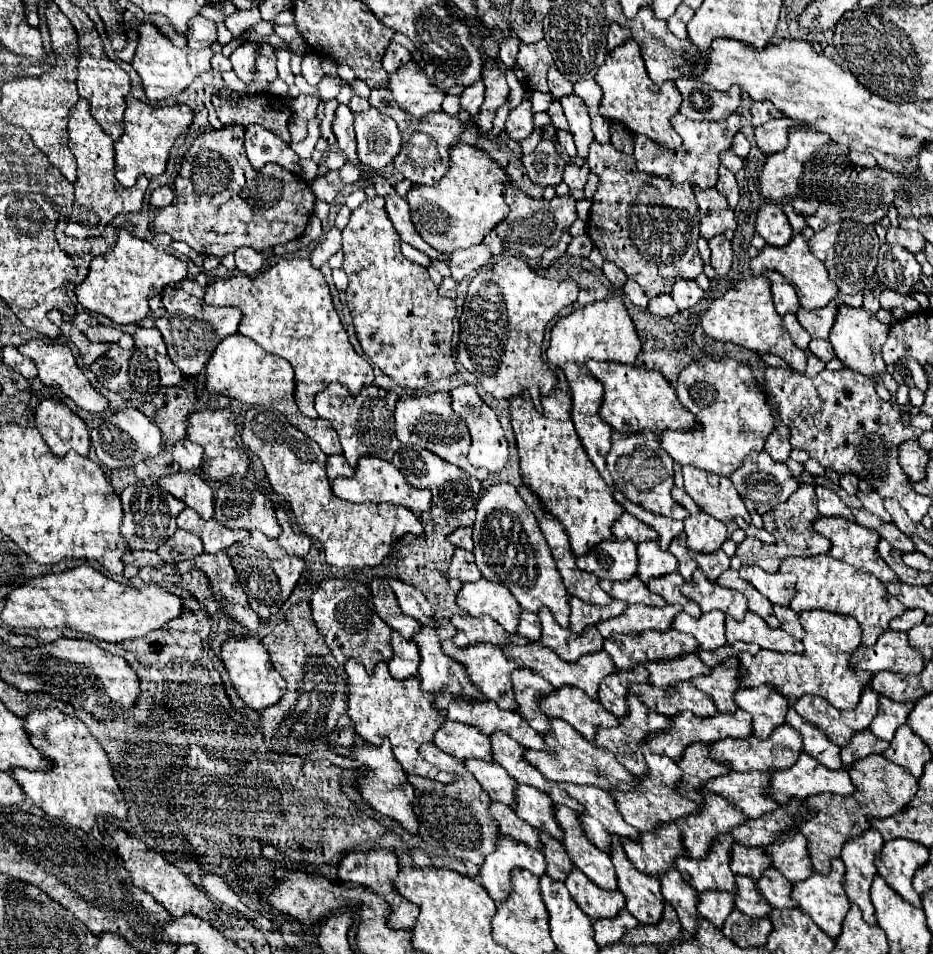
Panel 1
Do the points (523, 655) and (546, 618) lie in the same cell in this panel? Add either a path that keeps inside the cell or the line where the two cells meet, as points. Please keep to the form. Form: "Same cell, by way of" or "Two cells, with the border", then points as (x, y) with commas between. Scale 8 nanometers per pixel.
Two cells, with the border (539, 641), (543, 647), (554, 651), (559, 656), (559, 659), (571, 663), (576, 662), (576, 660), (579, 660), (586, 654), (601, 652), (603, 649)

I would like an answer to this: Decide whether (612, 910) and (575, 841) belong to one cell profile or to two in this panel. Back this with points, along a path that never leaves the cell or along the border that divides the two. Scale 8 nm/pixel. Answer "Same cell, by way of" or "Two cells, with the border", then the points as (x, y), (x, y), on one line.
Two cells, with the border (575, 867), (584, 872), (598, 888), (607, 891), (619, 891)

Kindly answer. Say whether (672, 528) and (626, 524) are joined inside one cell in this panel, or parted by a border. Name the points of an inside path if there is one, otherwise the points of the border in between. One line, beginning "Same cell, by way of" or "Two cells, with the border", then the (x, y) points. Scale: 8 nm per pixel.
Two cells, with the border (625, 511), (633, 514), (644, 524), (654, 528), (659, 534), (658, 541)

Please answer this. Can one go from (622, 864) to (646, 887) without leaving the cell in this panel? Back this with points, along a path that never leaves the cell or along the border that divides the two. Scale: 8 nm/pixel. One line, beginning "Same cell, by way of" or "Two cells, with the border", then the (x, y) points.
Same cell, by way of (633, 874)

